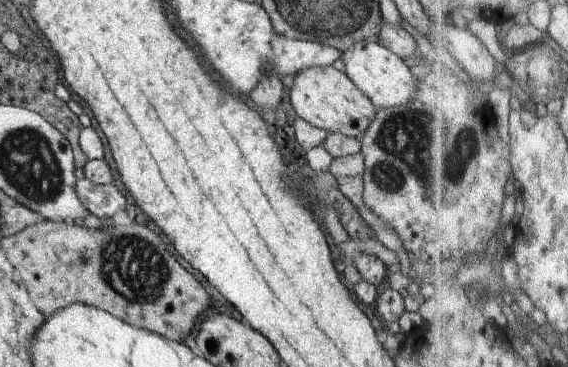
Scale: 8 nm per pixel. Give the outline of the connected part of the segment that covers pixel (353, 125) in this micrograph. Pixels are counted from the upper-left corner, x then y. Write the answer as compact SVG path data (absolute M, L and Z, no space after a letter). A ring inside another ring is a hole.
M333 66L309 67L299 71L289 80L289 99L298 117L328 132L341 133L345 137L359 137L367 131L375 117L376 107L355 87L345 72Z

